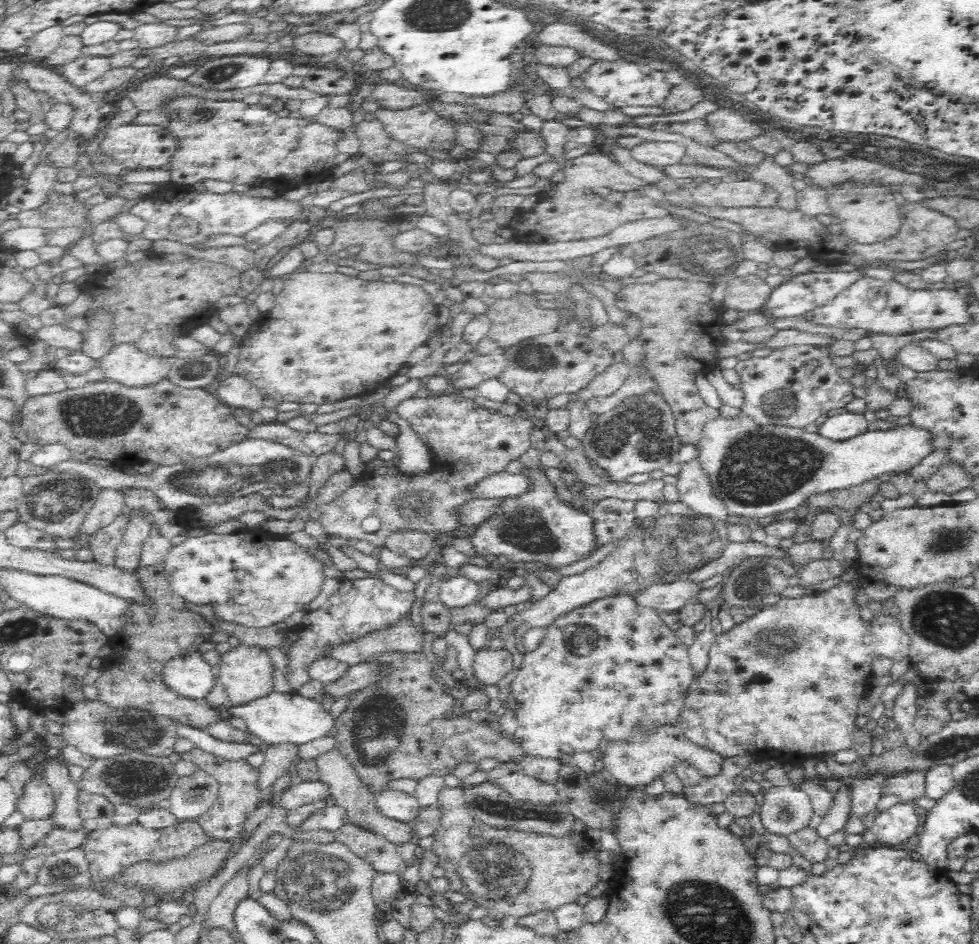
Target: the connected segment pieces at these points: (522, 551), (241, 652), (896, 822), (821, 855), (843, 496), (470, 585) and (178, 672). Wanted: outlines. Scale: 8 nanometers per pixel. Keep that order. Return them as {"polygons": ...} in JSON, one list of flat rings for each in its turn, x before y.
{"polygons":[[[531,469,522,471,528,471,530,475,534,475,534,479,536,479,534,488,522,496,506,498,506,502,500,506,500,510,492,518,488,518,486,523,482,523,480,530,473,533,470,541,478,552,478,556,484,557,486,554,494,554,500,556,502,560,510,559,513,562,538,561,547,564,551,570,555,571,564,568,564,566,570,566,578,560,588,558,590,553,599,547,599,538,594,531,594,519,589,511,578,511,570,504,561,502,555,494,554,487,546,483,544,471]],[[246,644,233,648,222,655,217,668,219,668,218,680,223,684,224,692,226,692,225,706,228,708,242,706,242,704,248,704,251,700,272,692,273,681,271,680,271,670,269,670,271,664,264,649,258,650]],[[900,802,882,812,876,812,870,831,880,843,893,846,908,840,920,824,921,812,910,802]],[[809,825,787,834,789,844,812,864,821,864,826,862,828,857,827,839,822,838,817,829]],[[873,478,856,486,810,496,810,498,807,499,807,504,814,508,842,508,842,510,854,512,853,508,860,508,860,506,866,504,874,494,880,492,880,484,882,484,882,481]],[[457,574,451,578,443,578,440,582,440,599,448,608,462,608,476,603,480,596,480,583,470,580,464,574]],[[198,651,168,658,161,666,161,681,178,696,204,699,214,686,214,671]]]}

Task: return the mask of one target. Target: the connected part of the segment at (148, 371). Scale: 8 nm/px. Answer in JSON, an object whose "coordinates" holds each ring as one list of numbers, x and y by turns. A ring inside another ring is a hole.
{"coordinates":[[120,344,104,356,100,367,106,378,127,388,152,387,168,379,176,355,160,357,140,352,131,344]]}

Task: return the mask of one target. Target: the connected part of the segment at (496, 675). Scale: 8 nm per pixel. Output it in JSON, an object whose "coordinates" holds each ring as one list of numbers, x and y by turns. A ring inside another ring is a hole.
{"coordinates":[[484,646,475,651,473,669,482,684,496,684,499,679,512,672,512,654,504,646,496,650]]}

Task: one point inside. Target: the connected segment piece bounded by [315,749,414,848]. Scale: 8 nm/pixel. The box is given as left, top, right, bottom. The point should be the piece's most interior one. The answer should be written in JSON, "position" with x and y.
{"position":[334,771]}

